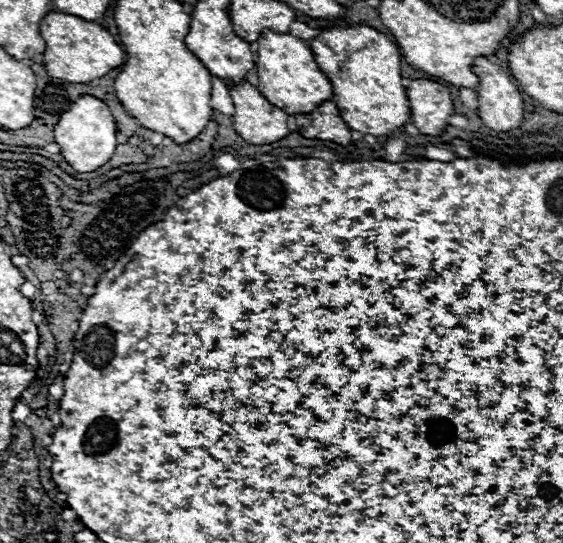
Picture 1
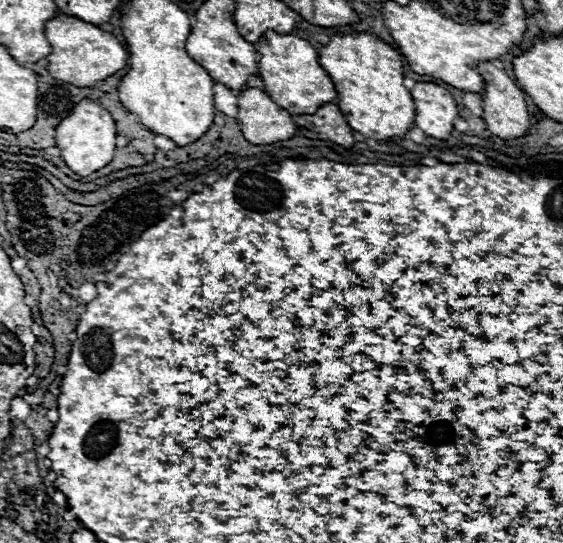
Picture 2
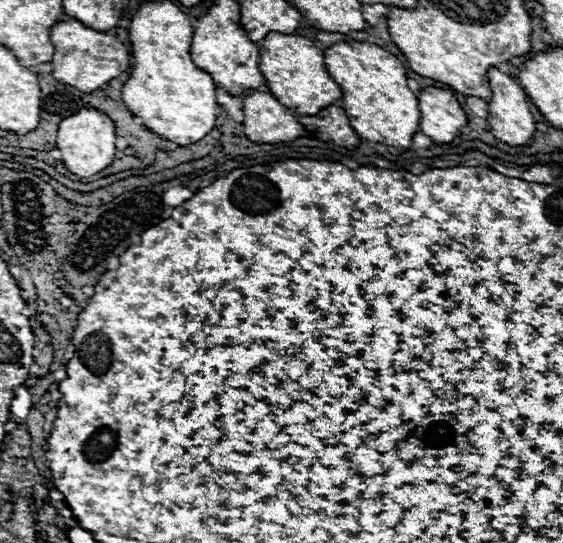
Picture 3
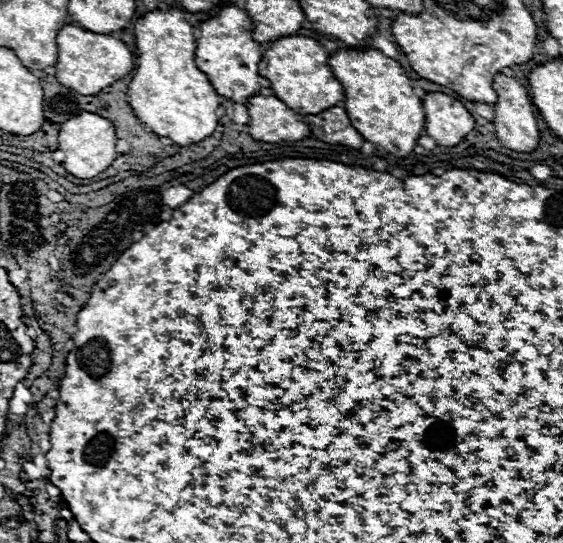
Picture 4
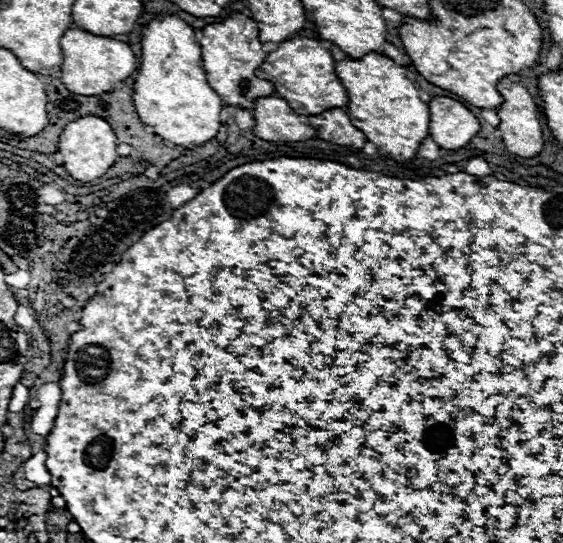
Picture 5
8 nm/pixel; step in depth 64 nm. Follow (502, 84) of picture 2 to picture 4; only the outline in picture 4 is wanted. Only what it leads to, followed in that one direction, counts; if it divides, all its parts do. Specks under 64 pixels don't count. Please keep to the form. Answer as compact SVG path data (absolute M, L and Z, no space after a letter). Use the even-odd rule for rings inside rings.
M498 74L494 78L492 86L494 86L496 94L498 94L498 102L494 104L496 138L510 150L526 152L526 154L534 152L538 148L538 142L540 142L540 130L538 130L538 124L536 124L534 104L532 104L532 98L530 98L528 90L520 82L516 82L514 78L504 76L504 74Z

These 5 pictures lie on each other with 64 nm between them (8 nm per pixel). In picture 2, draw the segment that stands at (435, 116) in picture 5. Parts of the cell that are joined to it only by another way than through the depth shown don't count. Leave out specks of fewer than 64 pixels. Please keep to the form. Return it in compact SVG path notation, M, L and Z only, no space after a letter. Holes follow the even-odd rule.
M416 82L412 90L412 98L416 104L416 120L414 124L426 134L436 140L450 138L454 130L458 114L458 106L452 94L432 82Z

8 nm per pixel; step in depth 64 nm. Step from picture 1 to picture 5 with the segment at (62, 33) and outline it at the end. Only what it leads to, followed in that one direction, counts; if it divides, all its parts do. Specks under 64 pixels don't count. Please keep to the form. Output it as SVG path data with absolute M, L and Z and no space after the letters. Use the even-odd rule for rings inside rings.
M70 28L60 38L60 48L64 54L60 80L70 92L80 94L80 96L98 96L102 92L110 92L116 88L118 82L126 80L138 68L138 60L128 44L118 42L114 38L96 36L84 30Z

